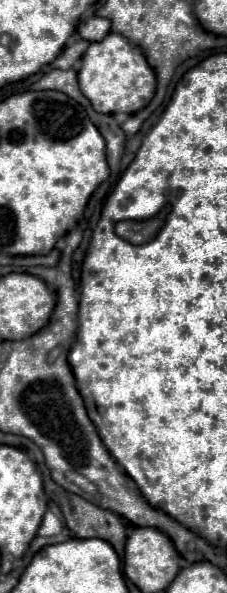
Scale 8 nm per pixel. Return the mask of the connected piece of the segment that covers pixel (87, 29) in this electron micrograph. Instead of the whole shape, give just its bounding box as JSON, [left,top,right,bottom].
[78,16,110,42]

